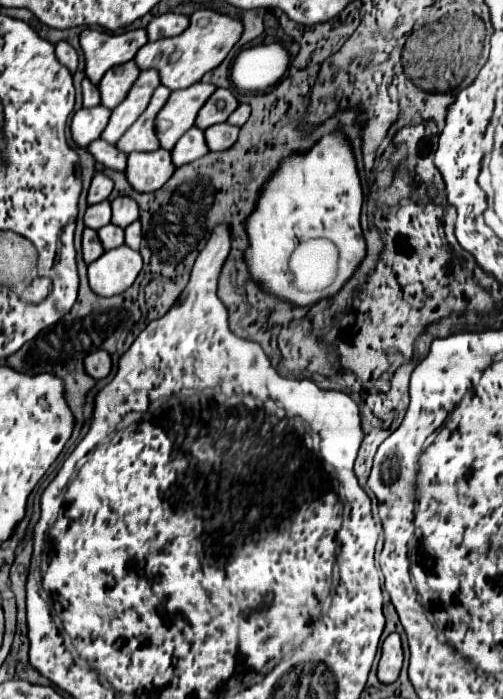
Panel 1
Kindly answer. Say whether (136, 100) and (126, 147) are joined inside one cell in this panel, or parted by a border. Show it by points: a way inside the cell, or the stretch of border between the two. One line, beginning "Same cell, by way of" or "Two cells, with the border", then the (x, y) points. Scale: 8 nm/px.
Two cells, with the border (116, 145), (116, 142), (124, 135), (124, 132), (128, 131), (128, 128), (136, 122), (138, 116), (148, 107), (152, 94), (161, 85)

